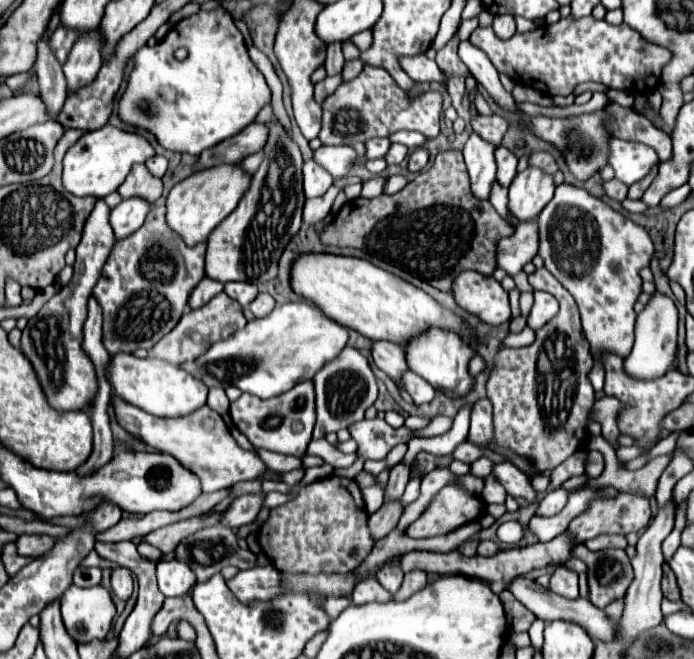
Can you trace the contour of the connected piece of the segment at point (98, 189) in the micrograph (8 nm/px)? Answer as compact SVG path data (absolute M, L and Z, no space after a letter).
M107 124L99 130L87 132L75 146L69 148L63 160L63 186L75 196L105 198L123 184L135 164L145 164L153 156L155 150L143 136Z

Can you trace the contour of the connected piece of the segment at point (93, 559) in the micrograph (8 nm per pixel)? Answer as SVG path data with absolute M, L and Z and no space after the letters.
M91 550L83 560L81 560L81 564L83 566L99 566L99 568L117 568L117 564L113 564L113 562L109 562L109 560L103 560L95 550Z

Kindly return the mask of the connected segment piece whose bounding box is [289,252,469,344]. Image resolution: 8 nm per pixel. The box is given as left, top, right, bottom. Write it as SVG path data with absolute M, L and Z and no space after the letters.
M307 252L293 262L289 282L297 296L311 300L331 320L361 332L369 340L405 344L411 336L423 332L427 326L439 326L465 336L469 334L467 324L453 312L443 310L427 292L363 258Z

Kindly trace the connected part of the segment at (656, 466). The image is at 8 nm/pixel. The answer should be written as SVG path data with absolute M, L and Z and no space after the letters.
M602 435L592 436L588 445L588 451L597 450L602 453L605 460L605 470L599 478L589 478L589 482L581 488L603 488L604 486L613 486L623 492L641 492L647 498L655 494L657 480L671 462L671 454L657 456L651 462L647 462L643 468L629 472L619 468L619 459L615 450L603 438Z

